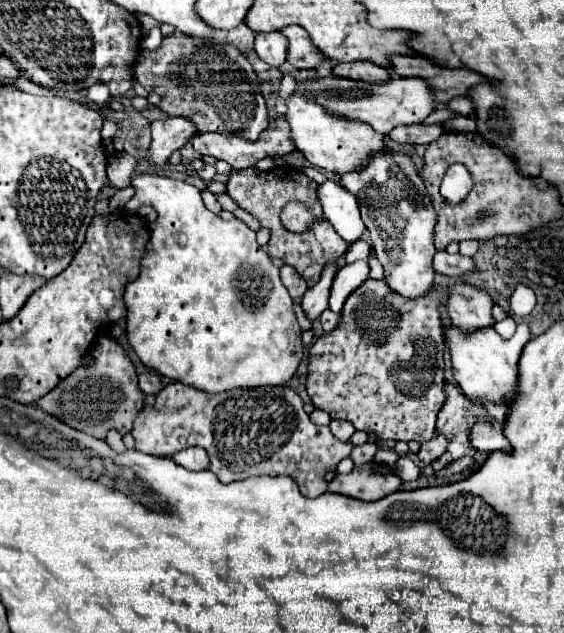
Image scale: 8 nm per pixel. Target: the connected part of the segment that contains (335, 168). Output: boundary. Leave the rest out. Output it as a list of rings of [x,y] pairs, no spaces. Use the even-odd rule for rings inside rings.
[[[304,92],[290,94],[290,98],[286,98],[286,108],[288,110],[284,118],[290,124],[290,138],[296,144],[296,150],[300,150],[314,168],[344,174],[364,166],[374,152],[386,150],[382,134],[376,134],[372,128],[368,128],[368,124],[360,120],[348,120],[344,116],[328,112],[310,94]]]

